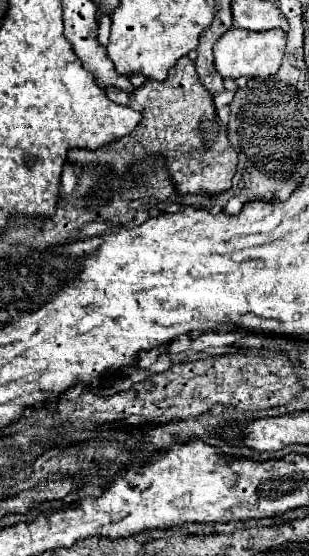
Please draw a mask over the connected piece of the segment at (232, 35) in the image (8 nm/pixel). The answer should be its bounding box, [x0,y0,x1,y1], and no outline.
[213,28,285,80]

